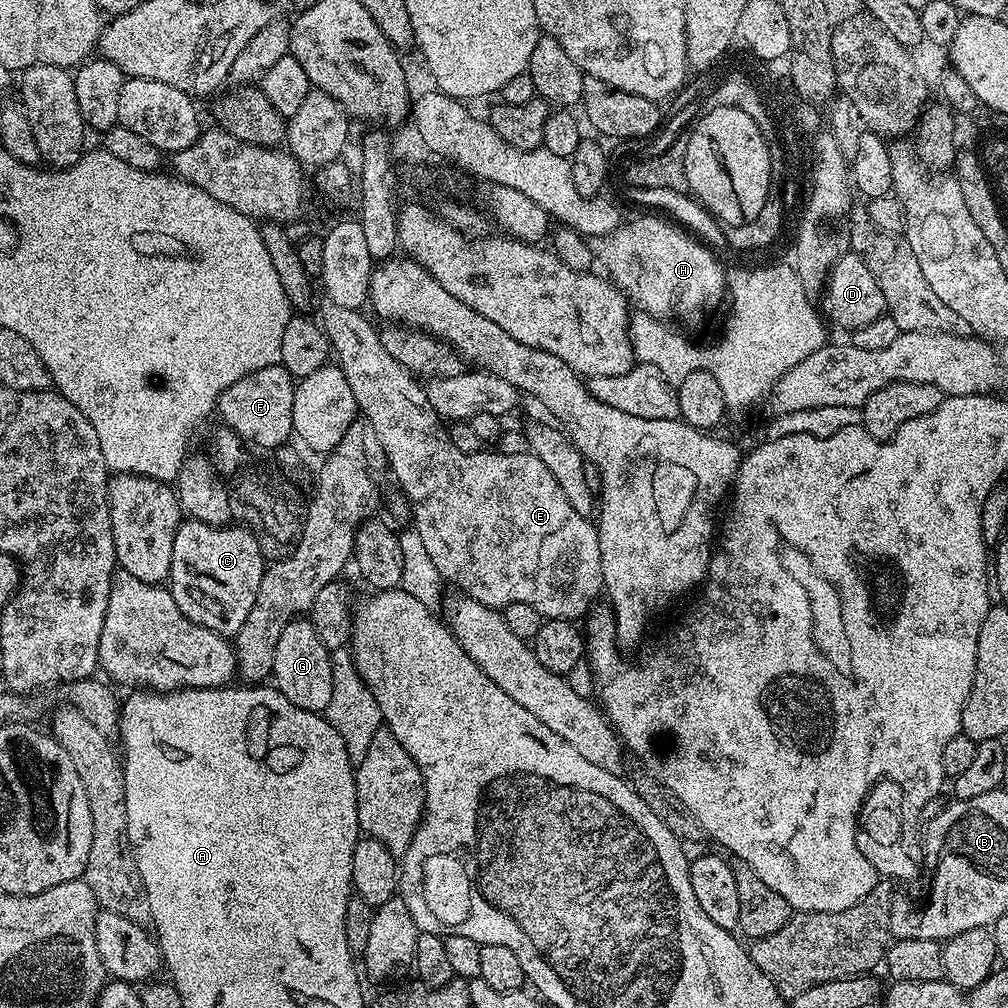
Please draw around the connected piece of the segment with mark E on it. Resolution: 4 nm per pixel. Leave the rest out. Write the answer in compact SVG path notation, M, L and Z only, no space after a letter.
M327 298L321 301L318 323L328 338L335 363L342 374L346 374L359 415L374 426L387 467L390 472L392 468L408 499L406 504L410 509L411 523L422 536L423 545L438 574L463 595L482 602L488 608L503 610L514 602L526 602L526 606L534 606L538 614L550 620L576 622L579 616L587 617L597 603L596 595L601 595L604 586L596 524L570 506L554 474L550 474L540 459L528 450L481 450L462 454L462 450L450 442L441 416L434 406L430 406L427 387L401 364L394 362L394 358L390 358L383 349L377 325L372 325L363 316L363 311L338 306L338 302Z

